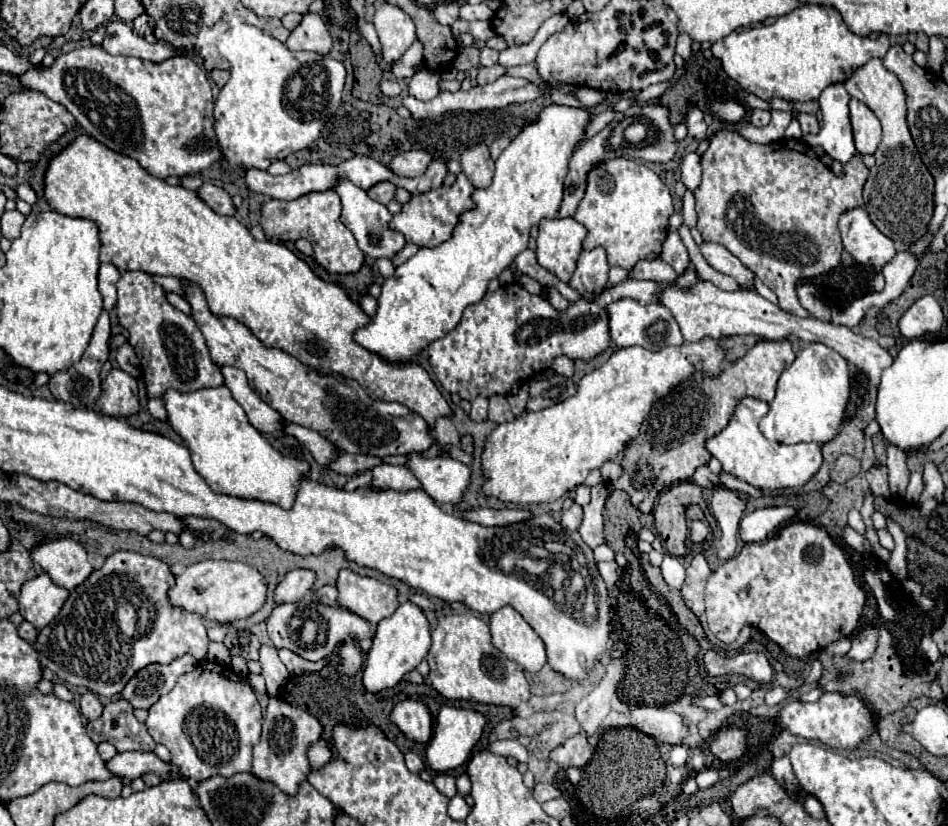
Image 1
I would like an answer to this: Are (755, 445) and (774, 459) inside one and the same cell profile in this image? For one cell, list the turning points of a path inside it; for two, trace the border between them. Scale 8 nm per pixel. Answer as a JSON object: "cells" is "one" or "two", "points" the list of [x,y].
{"cells":"one","points":[[766,453]]}

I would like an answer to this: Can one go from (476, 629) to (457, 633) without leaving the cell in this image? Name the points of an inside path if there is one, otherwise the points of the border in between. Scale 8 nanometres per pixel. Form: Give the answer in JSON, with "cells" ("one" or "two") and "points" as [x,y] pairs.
{"cells":"one","points":[[466,629]]}

